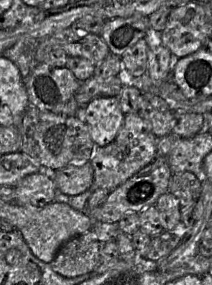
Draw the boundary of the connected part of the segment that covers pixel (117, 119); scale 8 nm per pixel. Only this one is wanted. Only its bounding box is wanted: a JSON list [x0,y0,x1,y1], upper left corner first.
[82,97,124,147]

